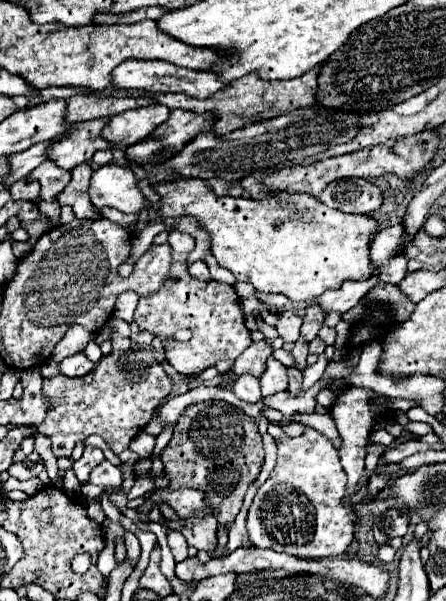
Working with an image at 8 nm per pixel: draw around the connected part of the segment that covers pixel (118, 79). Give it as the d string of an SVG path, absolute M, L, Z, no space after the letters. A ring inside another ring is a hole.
M125 60L125 62L121 62L113 70L113 86L117 86L117 88L121 86L125 90L137 88L137 90L147 90L147 92L179 92L179 94L187 94L197 100L211 98L211 94L225 88L223 82L219 82L219 78L215 78L215 74L211 74L211 72L185 70L185 68L177 68L163 60Z

